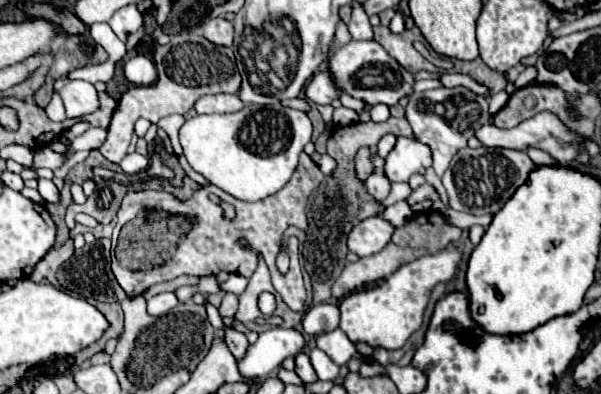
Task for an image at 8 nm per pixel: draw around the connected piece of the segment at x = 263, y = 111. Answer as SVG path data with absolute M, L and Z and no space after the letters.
M245 105L237 113L229 115L195 115L185 119L179 129L179 143L189 165L201 173L209 183L227 191L243 201L259 201L277 193L293 175L299 153L311 141L311 121L307 113L289 109L283 105Z

